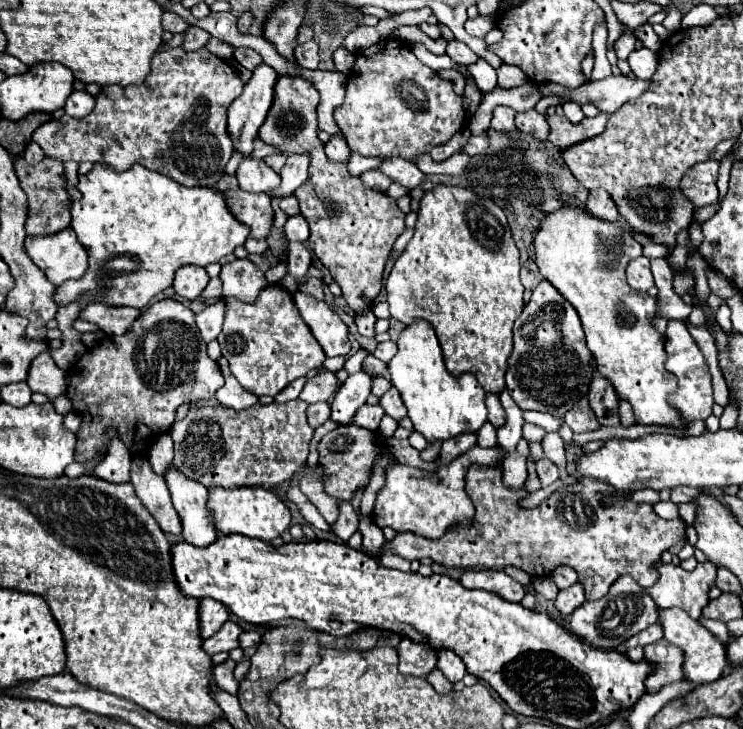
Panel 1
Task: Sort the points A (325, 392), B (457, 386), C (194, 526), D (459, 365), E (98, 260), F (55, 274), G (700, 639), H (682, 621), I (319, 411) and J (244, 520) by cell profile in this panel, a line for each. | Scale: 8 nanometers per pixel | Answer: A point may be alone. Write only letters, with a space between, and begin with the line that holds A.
A
B
C
D
E
F
G H
I
J

